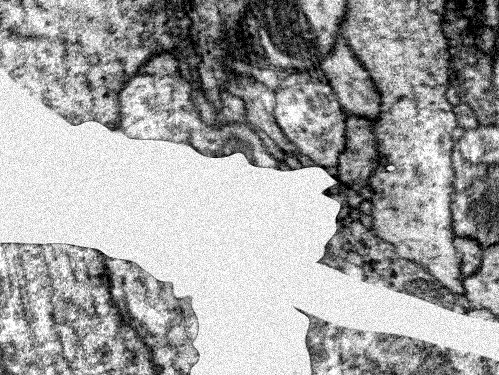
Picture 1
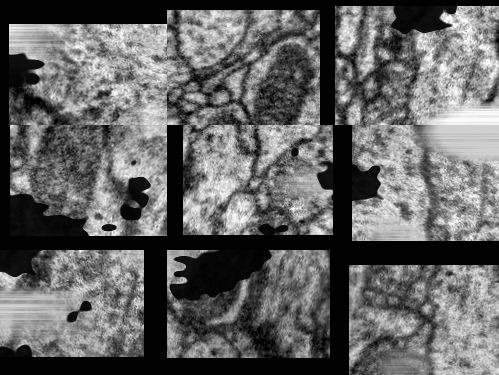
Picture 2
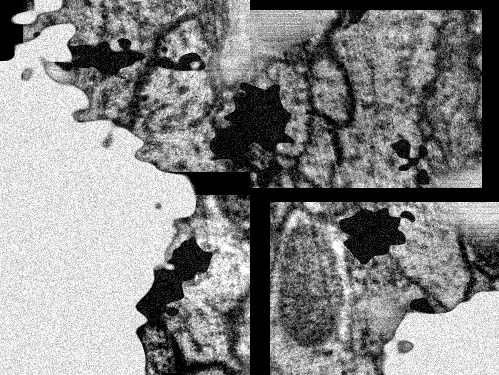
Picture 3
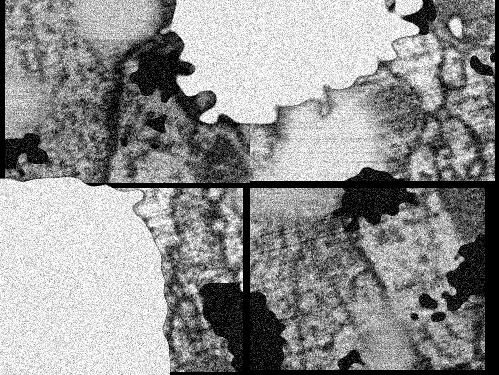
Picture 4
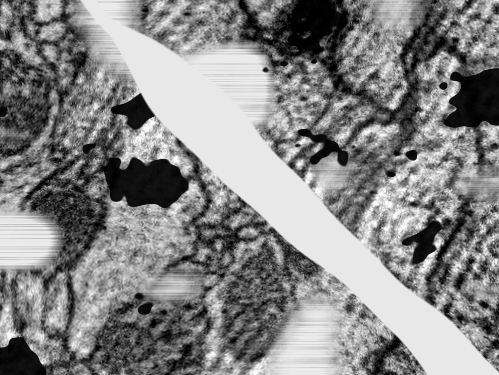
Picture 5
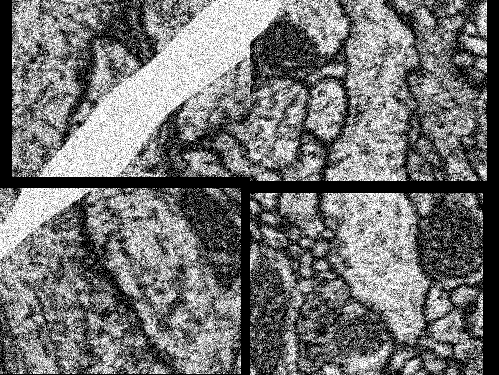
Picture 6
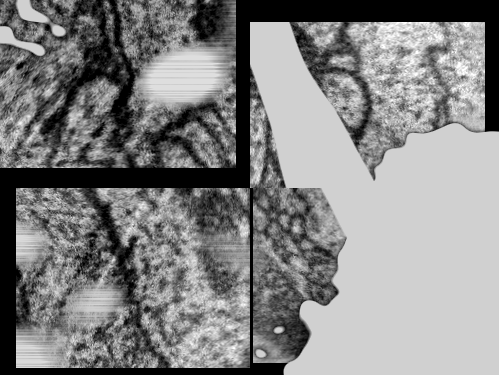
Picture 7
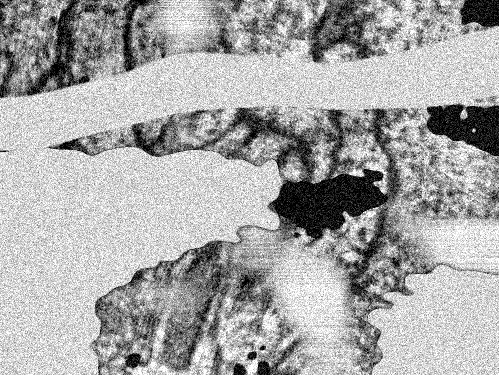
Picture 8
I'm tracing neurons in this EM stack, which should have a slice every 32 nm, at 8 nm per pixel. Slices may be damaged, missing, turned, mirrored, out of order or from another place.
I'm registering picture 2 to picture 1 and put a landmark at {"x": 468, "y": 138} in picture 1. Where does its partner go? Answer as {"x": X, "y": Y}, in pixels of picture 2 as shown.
{"x": 414, "y": 315}

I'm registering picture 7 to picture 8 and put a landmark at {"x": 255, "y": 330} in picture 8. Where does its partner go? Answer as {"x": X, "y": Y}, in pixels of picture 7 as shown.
{"x": 205, "y": 345}

